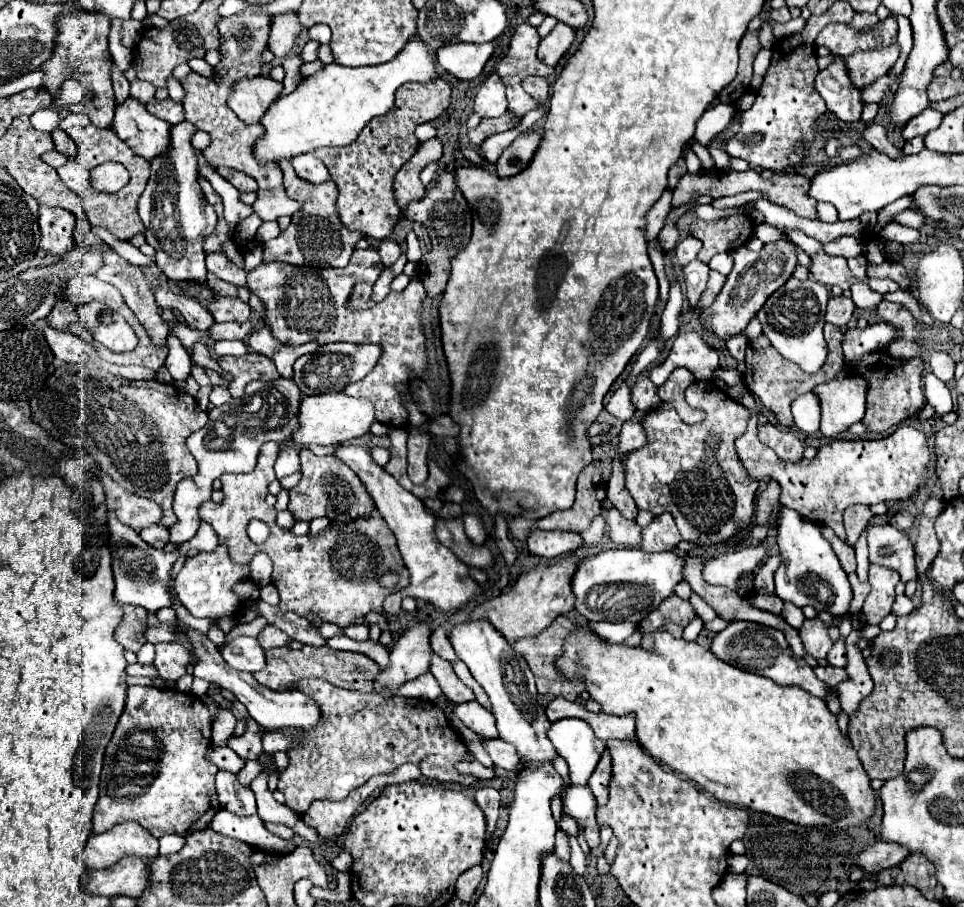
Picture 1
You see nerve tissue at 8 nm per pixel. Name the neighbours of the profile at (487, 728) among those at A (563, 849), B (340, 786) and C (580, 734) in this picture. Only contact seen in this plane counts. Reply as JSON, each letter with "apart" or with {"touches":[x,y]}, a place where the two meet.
{"A":"apart","B":{"touches":[442,710]},"C":"apart"}

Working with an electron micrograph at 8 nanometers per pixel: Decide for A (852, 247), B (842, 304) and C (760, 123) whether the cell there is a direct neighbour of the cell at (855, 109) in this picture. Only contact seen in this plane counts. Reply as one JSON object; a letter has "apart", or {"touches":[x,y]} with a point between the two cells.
{"A":"apart","B":"apart","C":{"touches":[819,93]}}

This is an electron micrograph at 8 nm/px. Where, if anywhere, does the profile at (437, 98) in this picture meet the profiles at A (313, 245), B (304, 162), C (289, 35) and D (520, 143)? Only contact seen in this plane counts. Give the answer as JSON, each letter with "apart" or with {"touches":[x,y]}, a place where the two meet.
{"A":{"touches":[338,214]},"B":{"touches":[322,163]},"C":"apart","D":"apart"}

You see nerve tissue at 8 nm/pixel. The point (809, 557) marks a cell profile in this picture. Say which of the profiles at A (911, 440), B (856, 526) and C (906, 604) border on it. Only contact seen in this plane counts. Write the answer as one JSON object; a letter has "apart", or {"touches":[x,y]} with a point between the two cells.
{"A":{"touches":[799,513]},"B":"apart","C":"apart"}

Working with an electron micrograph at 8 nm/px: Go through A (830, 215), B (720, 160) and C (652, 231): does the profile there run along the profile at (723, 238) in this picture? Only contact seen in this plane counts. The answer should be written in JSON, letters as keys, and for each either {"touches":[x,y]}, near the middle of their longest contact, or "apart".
{"A":"apart","B":"apart","C":"apart"}

